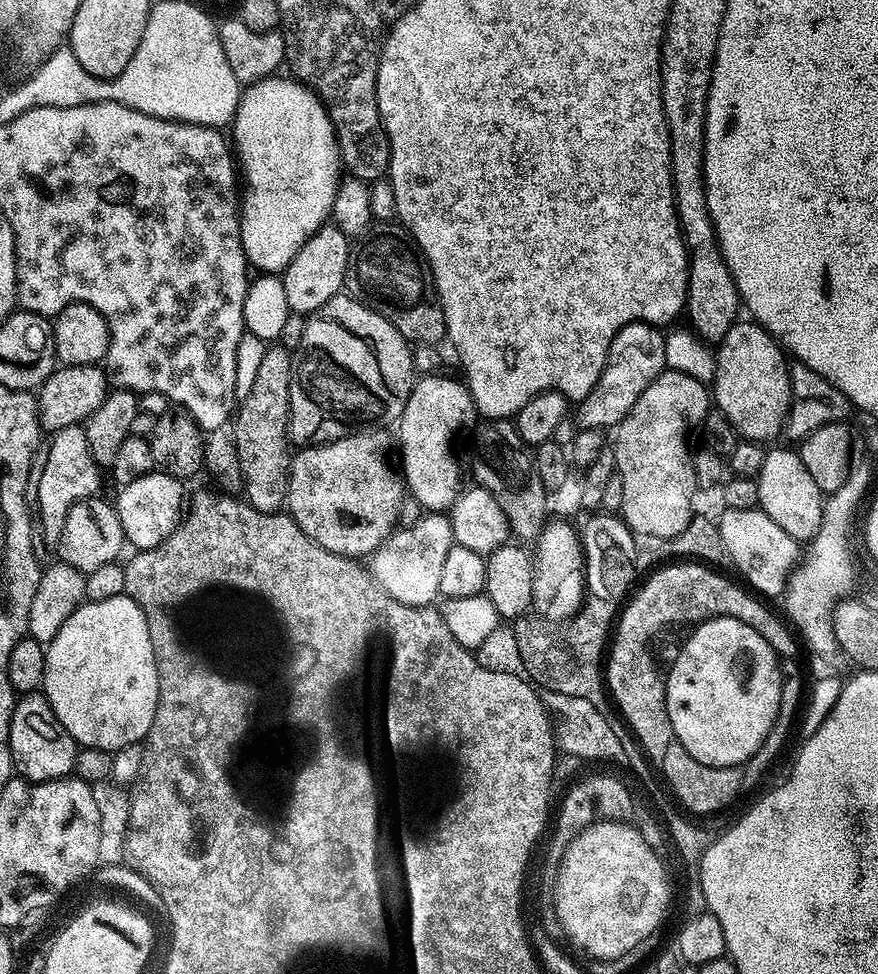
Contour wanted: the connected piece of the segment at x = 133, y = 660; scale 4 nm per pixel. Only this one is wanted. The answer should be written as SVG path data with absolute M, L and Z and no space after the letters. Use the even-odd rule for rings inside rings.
M129 596L106 598L106 602L81 604L66 626L46 646L46 674L42 695L50 702L58 722L86 748L119 750L127 744L140 744L154 722L158 706L158 670L150 642L150 630L142 610Z

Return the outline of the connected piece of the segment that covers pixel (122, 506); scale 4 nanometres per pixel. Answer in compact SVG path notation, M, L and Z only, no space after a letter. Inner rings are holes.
M154 470L119 489L120 497L114 500L114 507L122 522L124 539L131 547L133 544L133 549L159 548L180 523L186 508L186 496L184 500L184 488L180 484L183 483L169 472Z

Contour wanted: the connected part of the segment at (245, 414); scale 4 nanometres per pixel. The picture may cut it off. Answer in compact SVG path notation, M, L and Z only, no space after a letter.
M268 346L259 365L258 374L255 375L254 386L239 401L234 412L238 460L244 479L242 492L247 503L259 512L280 512L288 498L288 475L292 473L294 455L288 435L288 387L293 367L294 356L289 349L283 346Z

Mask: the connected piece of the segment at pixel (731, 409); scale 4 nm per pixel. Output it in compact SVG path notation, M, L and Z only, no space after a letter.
M744 318L733 324L724 339L719 341L715 349L716 370L714 387L714 404L722 414L736 427L737 433L745 440L757 442L772 442L777 435L781 435L788 407L792 405L792 387L790 386L790 364L784 361L786 352L778 343L776 337L764 329L761 324Z

